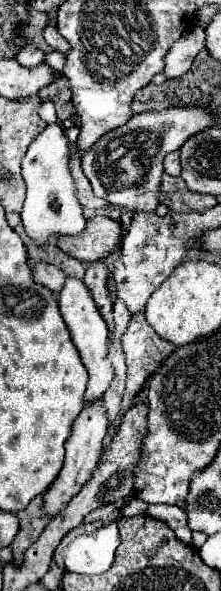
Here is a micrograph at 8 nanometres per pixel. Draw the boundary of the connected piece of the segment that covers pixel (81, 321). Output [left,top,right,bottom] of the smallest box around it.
[59,277,113,401]

